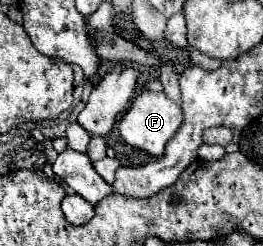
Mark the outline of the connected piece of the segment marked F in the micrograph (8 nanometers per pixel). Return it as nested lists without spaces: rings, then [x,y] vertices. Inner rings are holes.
[[[142,91],[132,101],[132,107],[126,111],[122,121],[118,123],[118,131],[122,139],[134,149],[142,149],[152,157],[162,157],[166,143],[178,133],[180,125],[182,125],[182,109],[172,99],[168,99],[164,93]]]

